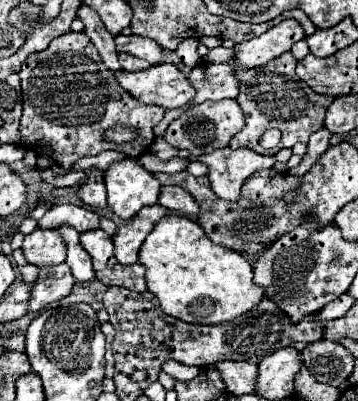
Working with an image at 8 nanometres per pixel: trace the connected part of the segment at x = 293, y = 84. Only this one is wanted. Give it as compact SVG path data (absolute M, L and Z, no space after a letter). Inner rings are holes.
M286 52L272 60L270 64L262 68L252 68L252 70L240 70L240 94L238 94L238 104L246 116L246 126L240 134L230 140L230 148L250 148L254 152L262 155L273 156L277 149L264 149L258 144L258 138L270 130L278 128L282 132L282 142L280 148L292 148L296 142L308 142L310 134L320 130L324 126L324 114L326 108L332 104L334 98L316 94L312 88L302 84L298 80L294 68L296 68L296 58L292 52Z

